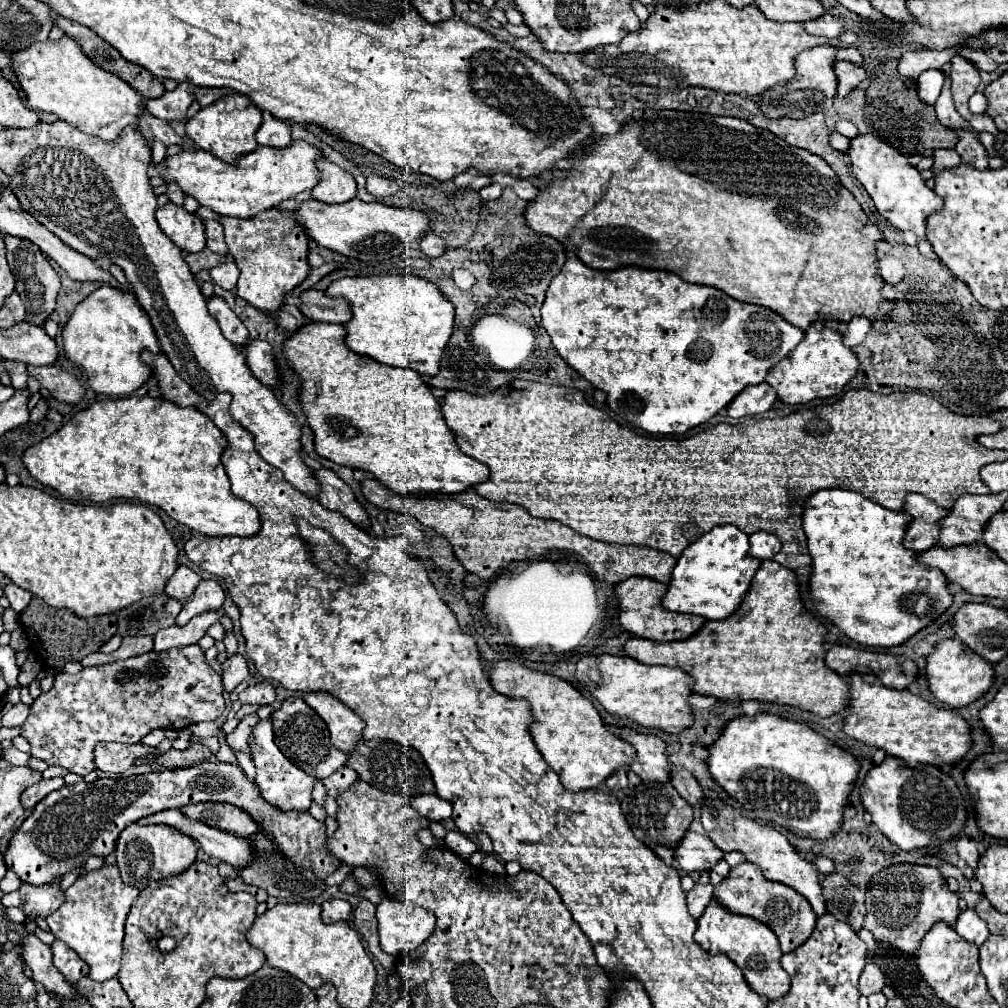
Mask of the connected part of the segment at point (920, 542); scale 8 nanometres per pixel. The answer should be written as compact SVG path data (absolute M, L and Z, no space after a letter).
M907 493L903 513L911 515L911 523L907 525L903 545L915 553L927 551L933 545L937 545L939 527L937 521L947 515L947 509L935 505L923 495Z

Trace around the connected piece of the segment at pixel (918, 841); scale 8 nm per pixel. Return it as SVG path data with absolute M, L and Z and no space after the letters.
M885 757L881 765L873 765L863 781L861 787L861 803L871 815L873 825L895 845L899 845L905 851L917 849L917 847L927 847L927 845L941 845L949 837L957 835L965 823L965 801L955 785L955 781L947 775L941 773L939 767L933 765L917 765L917 767L907 767L901 759L897 757Z

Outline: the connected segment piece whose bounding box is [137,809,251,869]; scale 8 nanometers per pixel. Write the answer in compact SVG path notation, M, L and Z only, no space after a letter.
M167 809L153 813L151 817L143 817L137 821L139 825L169 825L175 827L189 837L193 837L199 847L219 861L225 861L233 865L235 869L241 865L247 865L251 857L251 847L247 845L245 837L235 837L233 833L223 833L221 829L213 829L209 825L203 825L201 821L191 821L191 817L183 815L179 809Z

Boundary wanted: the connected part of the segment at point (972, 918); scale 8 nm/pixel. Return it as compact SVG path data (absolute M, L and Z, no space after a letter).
M965 909L957 923L955 923L955 931L969 943L975 943L977 947L981 947L985 943L985 939L989 937L989 929L987 923L973 911L973 909Z

